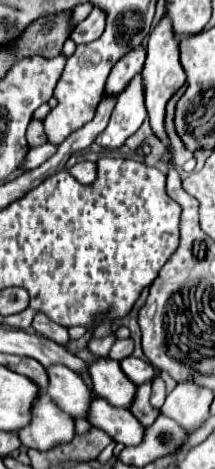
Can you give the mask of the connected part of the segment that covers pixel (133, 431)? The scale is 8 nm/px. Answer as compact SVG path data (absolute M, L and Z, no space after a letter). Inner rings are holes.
M94 396L90 406L90 424L102 428L112 436L114 442L124 446L136 446L142 442L144 426L140 420L126 408L112 408L106 400Z

